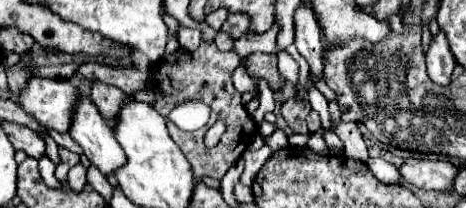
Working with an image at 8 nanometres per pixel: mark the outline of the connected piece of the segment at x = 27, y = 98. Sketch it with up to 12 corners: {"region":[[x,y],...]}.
{"region":[[29,78],[19,104],[37,122],[69,132],[77,88]]}

